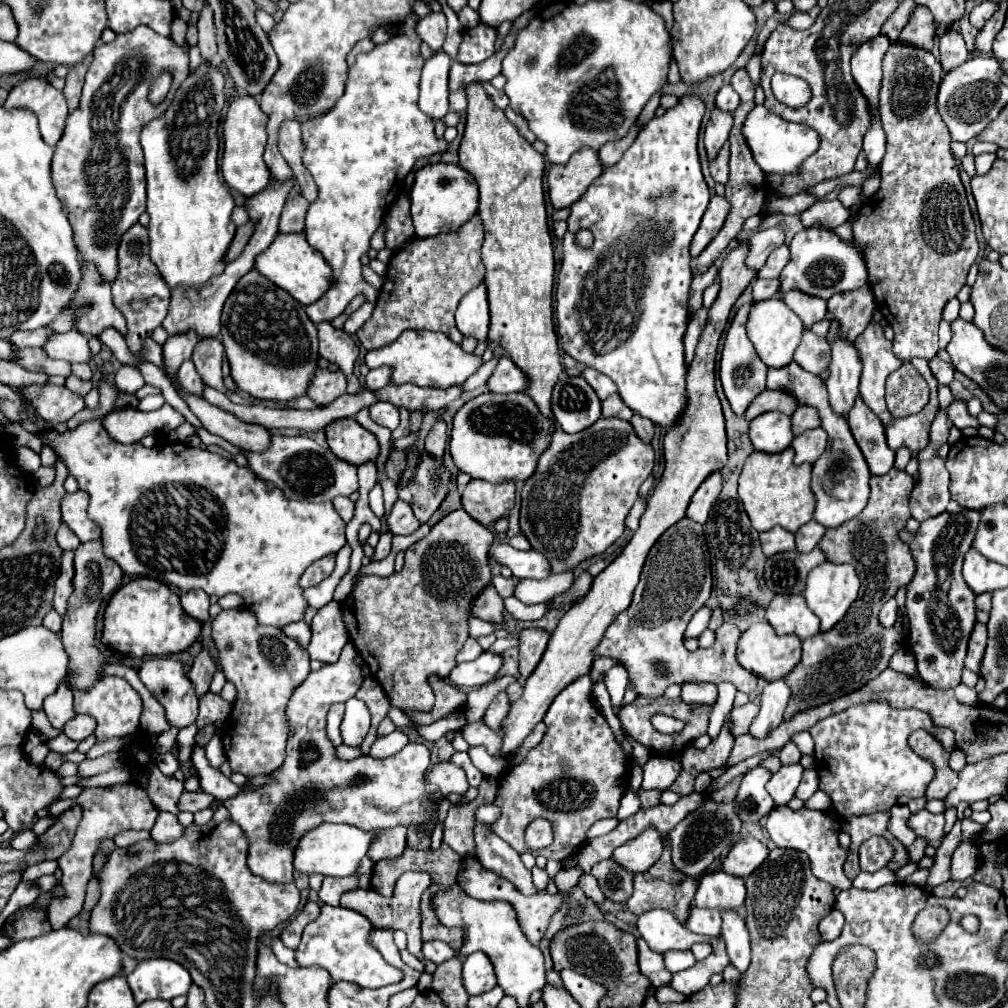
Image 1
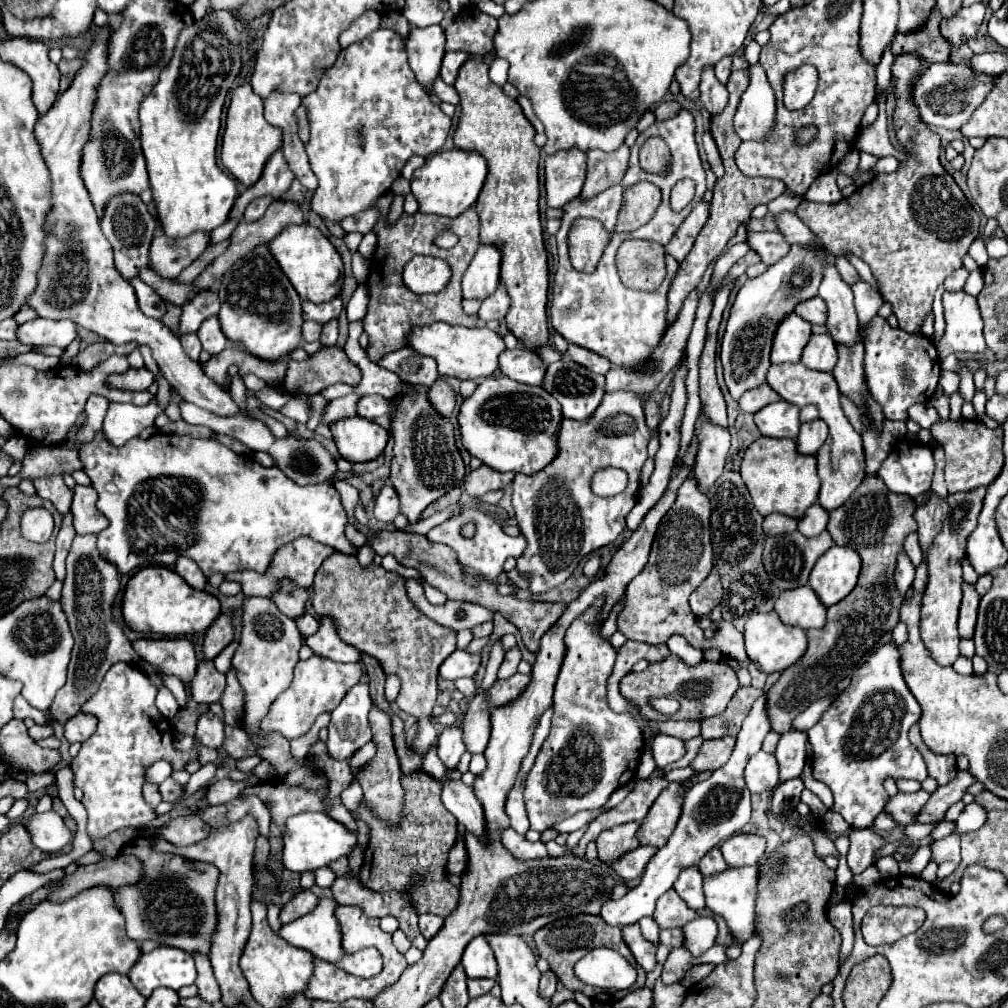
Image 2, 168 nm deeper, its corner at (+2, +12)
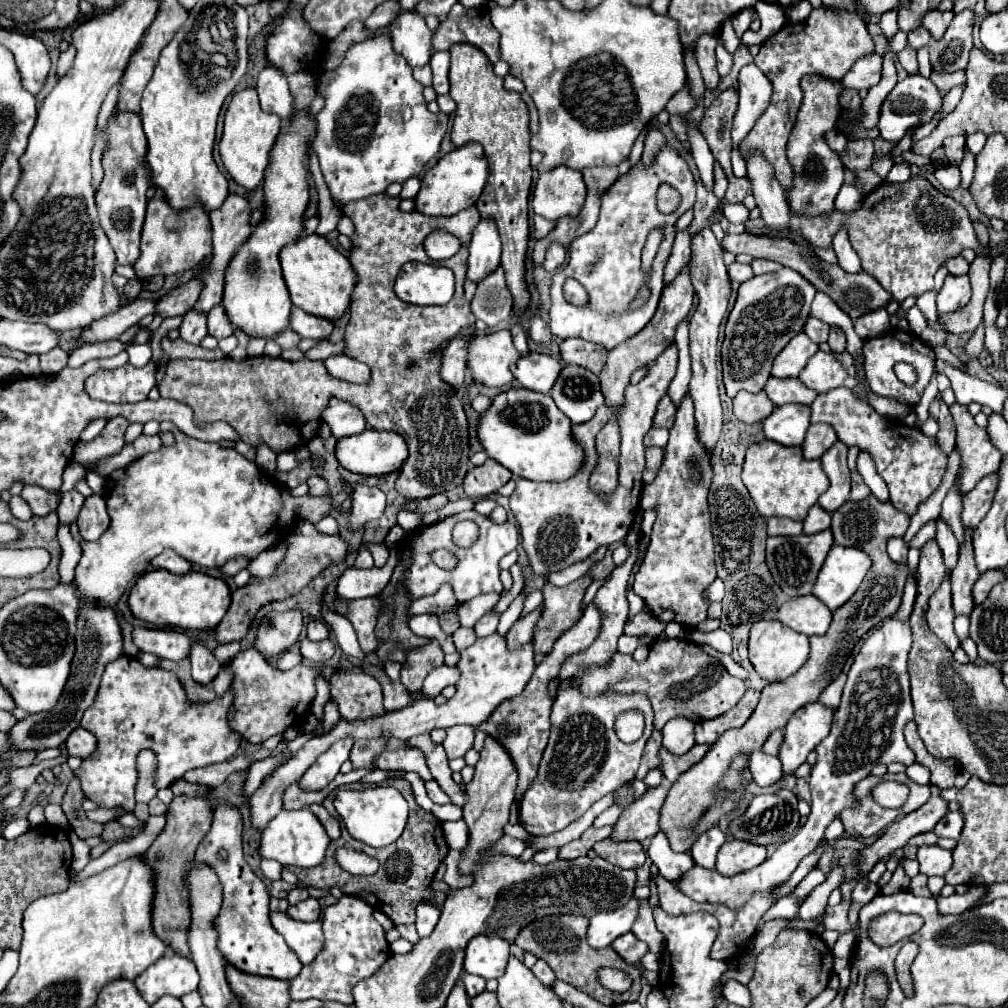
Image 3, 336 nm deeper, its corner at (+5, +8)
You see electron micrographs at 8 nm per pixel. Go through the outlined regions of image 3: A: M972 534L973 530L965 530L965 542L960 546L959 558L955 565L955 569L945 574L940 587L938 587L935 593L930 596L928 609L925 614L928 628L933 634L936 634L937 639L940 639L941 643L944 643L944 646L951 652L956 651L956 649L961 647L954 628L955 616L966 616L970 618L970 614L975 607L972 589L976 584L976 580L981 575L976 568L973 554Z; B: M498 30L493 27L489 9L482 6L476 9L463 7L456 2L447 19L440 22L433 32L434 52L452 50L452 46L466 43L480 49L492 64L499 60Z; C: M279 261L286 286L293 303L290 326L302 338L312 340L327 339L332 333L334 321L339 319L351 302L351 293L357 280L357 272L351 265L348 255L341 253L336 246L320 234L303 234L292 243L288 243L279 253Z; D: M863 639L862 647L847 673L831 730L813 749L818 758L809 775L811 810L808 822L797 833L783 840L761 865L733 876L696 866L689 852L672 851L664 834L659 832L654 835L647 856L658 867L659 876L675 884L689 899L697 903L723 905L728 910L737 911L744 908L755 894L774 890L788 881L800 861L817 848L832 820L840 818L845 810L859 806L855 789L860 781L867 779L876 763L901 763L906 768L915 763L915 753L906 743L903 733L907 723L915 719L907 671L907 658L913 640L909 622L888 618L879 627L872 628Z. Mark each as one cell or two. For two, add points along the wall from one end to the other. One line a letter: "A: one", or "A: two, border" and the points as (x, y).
A: two, border (949, 572), (951, 603), (955, 615)
B: one
C: two, border (293, 306), (298, 306), (310, 314), (328, 318), (332, 322)
D: two, border (694, 863), (685, 874), (676, 885)

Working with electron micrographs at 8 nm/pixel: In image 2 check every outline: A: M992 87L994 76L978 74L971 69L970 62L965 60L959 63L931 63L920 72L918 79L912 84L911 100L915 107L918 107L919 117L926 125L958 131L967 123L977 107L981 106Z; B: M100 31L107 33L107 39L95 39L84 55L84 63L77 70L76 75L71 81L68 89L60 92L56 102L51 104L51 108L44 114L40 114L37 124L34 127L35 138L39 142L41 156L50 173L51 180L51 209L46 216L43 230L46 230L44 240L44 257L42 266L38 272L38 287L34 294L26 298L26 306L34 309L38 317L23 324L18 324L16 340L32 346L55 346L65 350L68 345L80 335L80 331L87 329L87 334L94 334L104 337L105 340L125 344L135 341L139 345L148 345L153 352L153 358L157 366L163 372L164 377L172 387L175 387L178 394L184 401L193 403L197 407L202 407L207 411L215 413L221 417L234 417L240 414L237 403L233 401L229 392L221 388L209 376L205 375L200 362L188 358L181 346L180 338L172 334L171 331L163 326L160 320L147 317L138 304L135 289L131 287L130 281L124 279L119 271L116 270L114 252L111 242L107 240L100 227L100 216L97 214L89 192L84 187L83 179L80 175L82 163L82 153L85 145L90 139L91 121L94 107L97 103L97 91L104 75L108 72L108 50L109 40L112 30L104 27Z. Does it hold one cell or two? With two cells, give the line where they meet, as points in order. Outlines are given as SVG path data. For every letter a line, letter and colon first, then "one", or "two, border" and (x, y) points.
A: one
B: two, border (38, 316), (54, 319), (68, 318), (79, 329)

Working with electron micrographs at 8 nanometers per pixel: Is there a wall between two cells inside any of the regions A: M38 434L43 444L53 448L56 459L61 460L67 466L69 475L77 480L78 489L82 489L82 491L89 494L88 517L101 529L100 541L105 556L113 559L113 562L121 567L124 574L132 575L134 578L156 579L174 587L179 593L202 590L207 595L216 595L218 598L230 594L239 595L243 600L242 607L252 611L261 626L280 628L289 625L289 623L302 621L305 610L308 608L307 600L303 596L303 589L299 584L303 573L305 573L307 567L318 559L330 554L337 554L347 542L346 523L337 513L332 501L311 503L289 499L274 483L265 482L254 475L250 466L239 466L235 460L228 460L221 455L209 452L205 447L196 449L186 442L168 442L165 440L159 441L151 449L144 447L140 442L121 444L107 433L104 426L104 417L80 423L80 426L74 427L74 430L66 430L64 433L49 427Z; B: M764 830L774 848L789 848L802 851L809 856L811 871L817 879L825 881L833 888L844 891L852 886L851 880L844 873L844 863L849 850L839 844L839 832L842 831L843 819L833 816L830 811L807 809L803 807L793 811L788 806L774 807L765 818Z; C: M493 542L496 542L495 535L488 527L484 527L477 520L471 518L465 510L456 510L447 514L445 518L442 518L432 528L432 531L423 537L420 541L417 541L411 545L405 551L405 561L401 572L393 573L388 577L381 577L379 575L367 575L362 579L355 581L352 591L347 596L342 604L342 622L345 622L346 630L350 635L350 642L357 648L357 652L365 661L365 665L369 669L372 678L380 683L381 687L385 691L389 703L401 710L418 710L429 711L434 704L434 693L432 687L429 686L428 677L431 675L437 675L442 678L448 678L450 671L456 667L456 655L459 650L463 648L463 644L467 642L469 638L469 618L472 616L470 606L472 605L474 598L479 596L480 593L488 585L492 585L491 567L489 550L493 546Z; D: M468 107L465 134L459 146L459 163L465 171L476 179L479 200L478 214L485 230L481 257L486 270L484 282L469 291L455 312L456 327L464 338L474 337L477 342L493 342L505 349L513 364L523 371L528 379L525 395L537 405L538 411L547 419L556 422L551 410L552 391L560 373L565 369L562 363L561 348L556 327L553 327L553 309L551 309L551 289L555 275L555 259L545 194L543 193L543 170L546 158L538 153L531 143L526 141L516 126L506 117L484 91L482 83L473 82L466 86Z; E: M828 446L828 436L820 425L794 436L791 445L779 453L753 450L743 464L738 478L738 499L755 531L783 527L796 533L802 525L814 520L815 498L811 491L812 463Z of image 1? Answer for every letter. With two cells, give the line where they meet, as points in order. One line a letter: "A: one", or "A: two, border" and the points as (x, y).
A: one
B: one
C: one
D: two, border (484, 281), (489, 313), (488, 341)
E: two, border (790, 446), (794, 453), (793, 461), (796, 464), (803, 462), (811, 464)

